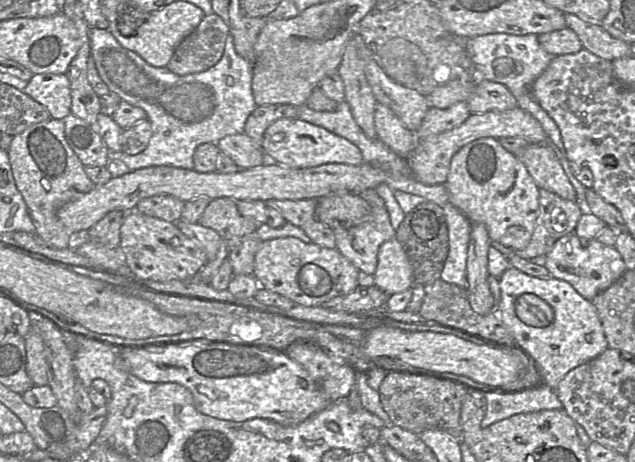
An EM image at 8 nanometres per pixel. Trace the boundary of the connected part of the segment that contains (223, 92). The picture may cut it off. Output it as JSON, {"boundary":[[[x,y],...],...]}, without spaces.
{"boundary":[[[90,28],[90,55],[102,81],[110,92],[117,94],[122,101],[142,108],[152,127],[152,136],[147,147],[136,155],[123,157],[130,171],[151,166],[173,166],[193,170],[193,154],[203,143],[215,143],[228,136],[244,133],[245,123],[257,104],[252,92],[252,63],[242,58],[235,50],[233,36],[228,35],[224,53],[220,61],[203,72],[177,75],[165,67],[148,64],[136,52],[124,48],[107,29]]]}

